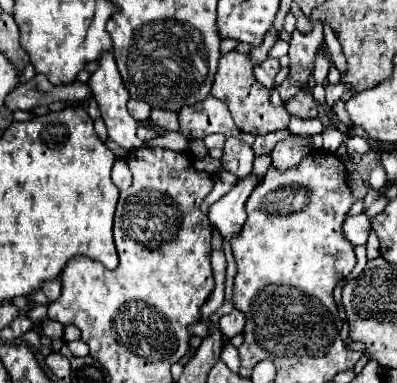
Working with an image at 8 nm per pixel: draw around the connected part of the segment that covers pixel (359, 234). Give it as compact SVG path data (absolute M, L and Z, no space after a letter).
M358 214L358 216L348 216L346 218L346 224L342 226L344 230L344 236L354 244L366 244L368 240L368 234L370 234L370 220L366 218L366 214Z

